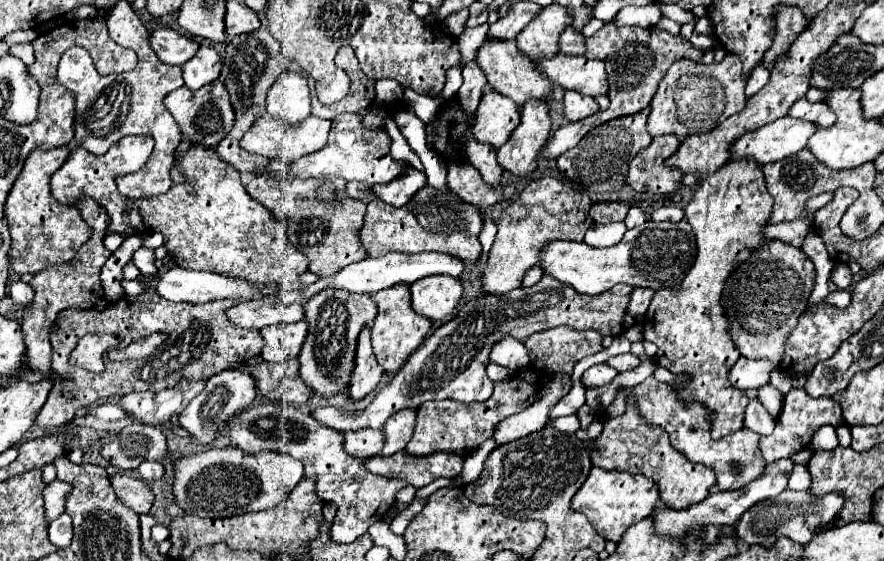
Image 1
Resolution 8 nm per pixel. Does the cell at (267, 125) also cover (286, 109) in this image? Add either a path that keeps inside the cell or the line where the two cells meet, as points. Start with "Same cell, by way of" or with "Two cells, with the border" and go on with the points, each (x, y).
Two cells, with the border (266, 113), (278, 116), (287, 124), (292, 125), (301, 123), (305, 118), (312, 115)

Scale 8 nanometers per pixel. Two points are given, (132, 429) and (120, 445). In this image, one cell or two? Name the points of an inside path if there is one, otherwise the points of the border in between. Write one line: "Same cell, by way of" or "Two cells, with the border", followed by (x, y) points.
Same cell, by way of (124, 436)

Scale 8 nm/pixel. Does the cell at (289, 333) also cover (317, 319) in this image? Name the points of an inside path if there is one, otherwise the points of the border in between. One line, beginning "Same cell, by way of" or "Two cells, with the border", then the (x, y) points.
Two cells, with the border (298, 357), (299, 352), (303, 347), (305, 338), (308, 336), (308, 324), (307, 321), (304, 319)

